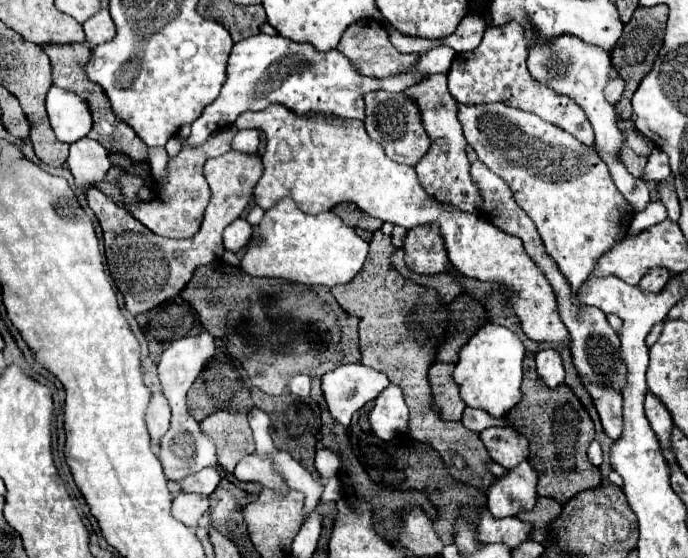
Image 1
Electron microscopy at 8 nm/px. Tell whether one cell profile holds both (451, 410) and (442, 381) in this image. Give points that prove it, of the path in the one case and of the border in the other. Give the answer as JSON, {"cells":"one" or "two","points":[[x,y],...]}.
{"cells":"one","points":[[448,383]]}

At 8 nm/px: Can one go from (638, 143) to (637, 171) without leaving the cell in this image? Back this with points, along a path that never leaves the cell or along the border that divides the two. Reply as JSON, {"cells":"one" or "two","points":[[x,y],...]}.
{"cells":"two","points":[[625,142],[627,143],[627,146],[631,148],[631,150],[635,154],[637,154],[637,156],[644,156],[647,158]]}

